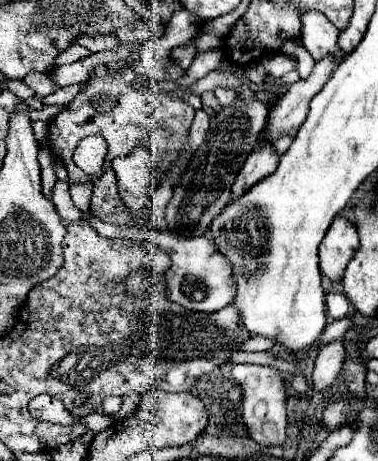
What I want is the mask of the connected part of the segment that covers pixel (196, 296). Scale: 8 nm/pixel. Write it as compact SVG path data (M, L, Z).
M168 231L154 233L152 239L158 247L162 247L168 255L172 265L166 269L166 295L172 303L178 303L190 311L220 311L222 307L230 305L234 299L234 289L230 285L232 265L220 255L216 245L206 237L178 237Z

